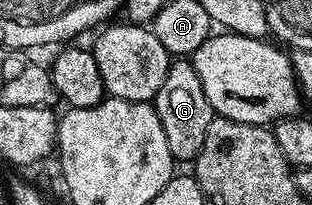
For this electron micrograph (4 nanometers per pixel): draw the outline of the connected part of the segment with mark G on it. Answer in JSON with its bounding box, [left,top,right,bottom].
[151,61,215,163]

